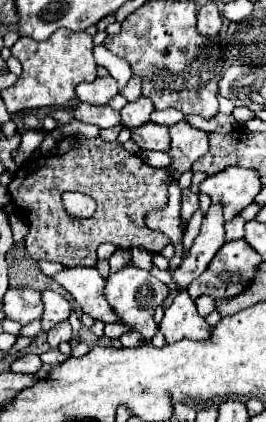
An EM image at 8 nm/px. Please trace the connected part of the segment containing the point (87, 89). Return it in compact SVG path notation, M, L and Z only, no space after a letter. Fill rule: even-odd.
M96 77L92 83L78 85L78 99L90 105L106 105L118 93L118 83L112 77Z

